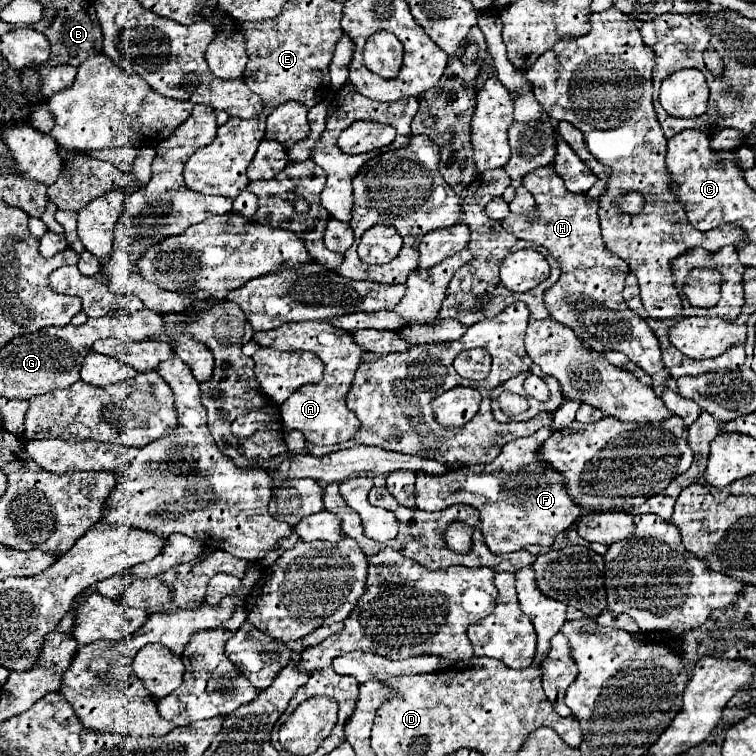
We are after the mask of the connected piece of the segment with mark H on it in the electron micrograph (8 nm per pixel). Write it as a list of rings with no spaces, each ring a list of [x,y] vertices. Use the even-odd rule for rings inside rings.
[[[541,166],[533,172],[529,172],[525,176],[525,188],[533,194],[535,198],[535,212],[533,214],[509,214],[501,224],[507,232],[515,234],[517,238],[521,240],[531,240],[531,242],[537,242],[541,246],[545,246],[549,250],[549,254],[553,254],[553,258],[559,262],[559,266],[563,268],[563,274],[559,278],[559,282],[547,290],[545,294],[545,304],[547,304],[547,310],[549,314],[575,330],[575,334],[579,338],[585,340],[585,344],[591,348],[591,350],[597,350],[597,352],[609,352],[609,350],[617,350],[617,352],[623,352],[625,356],[629,356],[635,364],[639,364],[651,378],[653,378],[653,392],[661,398],[661,394],[665,392],[667,388],[667,380],[671,378],[667,368],[663,366],[663,360],[661,360],[661,348],[659,348],[659,340],[657,336],[653,334],[653,330],[649,328],[649,324],[639,316],[635,314],[633,310],[627,308],[625,300],[623,300],[623,286],[625,286],[625,276],[629,274],[627,270],[627,262],[623,262],[621,258],[617,258],[615,254],[607,252],[605,246],[603,246],[603,240],[601,240],[601,230],[599,230],[599,216],[597,216],[597,208],[599,208],[599,202],[597,200],[589,200],[587,196],[583,194],[573,194],[565,188],[561,176],[553,170],[553,166]]]

